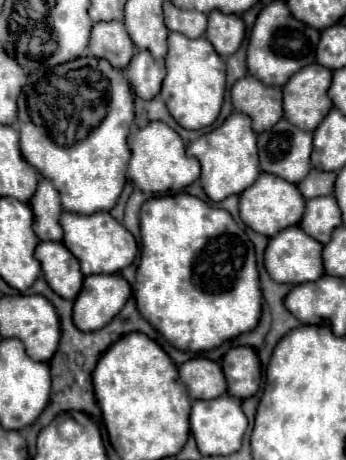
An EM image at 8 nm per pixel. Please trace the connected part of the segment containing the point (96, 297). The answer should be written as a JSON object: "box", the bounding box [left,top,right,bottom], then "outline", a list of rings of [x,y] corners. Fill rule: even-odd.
{"box":[74,274,130,332],"outline":[[[120,274],[86,276],[84,286],[74,300],[74,322],[80,330],[92,332],[104,328],[126,304],[130,286]]]}

